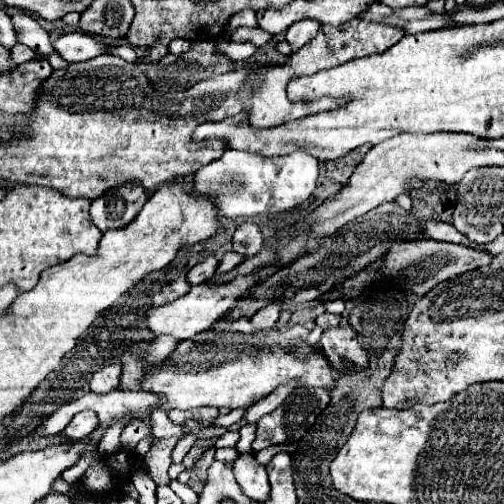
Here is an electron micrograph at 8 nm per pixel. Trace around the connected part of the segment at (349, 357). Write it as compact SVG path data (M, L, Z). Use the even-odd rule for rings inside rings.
M330 329L322 333L320 345L334 369L344 365L344 361L350 361L356 369L368 369L368 353L358 345L356 335L352 331Z

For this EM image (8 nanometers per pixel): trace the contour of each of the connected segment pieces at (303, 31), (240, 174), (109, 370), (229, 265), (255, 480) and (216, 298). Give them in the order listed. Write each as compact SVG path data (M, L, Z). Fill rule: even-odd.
M298 21L296 25L292 25L288 31L286 31L286 41L288 45L298 51L302 49L310 39L314 39L314 35L318 33L320 29L320 23L318 21Z
M228 149L218 161L196 171L194 187L200 195L214 199L222 217L238 219L260 213L284 213L300 207L314 193L316 179L318 161L304 151L294 151L284 157L260 157L256 153Z
M106 365L96 371L90 379L90 389L94 393L110 393L120 385L120 365Z
M230 251L230 253L226 253L226 257L220 261L220 271L216 271L216 273L224 273L224 271L228 271L228 269L234 269L238 263L242 263L244 259L238 255L238 253L234 253L234 251Z
M240 455L234 461L234 475L242 493L248 499L258 501L258 503L268 501L268 495L270 495L268 475L266 475L266 469L258 465L254 455Z
M242 277L238 281L230 281L228 285L220 285L214 287L210 285L210 281L206 281L204 285L194 285L192 291L172 303L164 303L164 305L152 305L148 309L148 317L146 317L146 329L150 331L150 337L156 339L160 335L170 335L174 337L178 343L192 339L196 333L202 333L206 329L210 329L210 325L220 319L226 309L230 309L240 295L244 295L248 289L252 289L252 285L256 285L258 279L254 277Z

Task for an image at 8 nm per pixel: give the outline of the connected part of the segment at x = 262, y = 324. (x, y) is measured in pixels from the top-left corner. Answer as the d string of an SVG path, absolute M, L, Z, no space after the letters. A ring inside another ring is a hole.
M268 305L268 307L260 309L260 311L250 319L250 323L254 325L256 331L272 331L272 329L274 329L274 323L278 321L280 309L282 309L282 305Z

